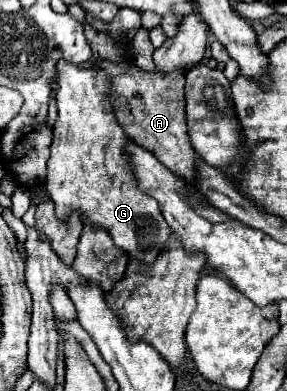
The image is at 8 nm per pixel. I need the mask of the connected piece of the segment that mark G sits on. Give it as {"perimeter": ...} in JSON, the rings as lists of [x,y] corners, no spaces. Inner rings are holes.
{"perimeter":[[[65,60],[57,62],[59,90],[57,90],[55,100],[57,100],[59,118],[53,126],[55,138],[53,138],[53,144],[51,144],[51,158],[47,162],[45,190],[55,204],[57,218],[67,222],[69,216],[73,212],[77,212],[79,218],[83,222],[87,222],[89,226],[107,230],[111,234],[113,242],[129,258],[145,262],[145,264],[153,264],[157,260],[157,254],[161,254],[165,242],[169,240],[171,228],[165,222],[157,202],[137,188],[131,164],[127,162],[125,150],[123,150],[125,140],[129,140],[129,136],[119,126],[119,122],[113,114],[113,106],[111,106],[111,98],[109,98],[109,78],[111,76],[105,74],[103,70],[95,70],[95,68],[79,70],[75,64],[67,64]]]}

